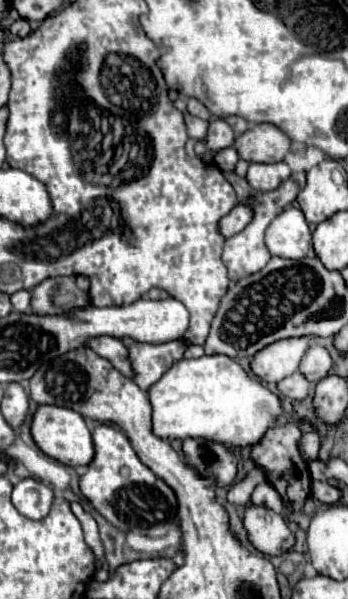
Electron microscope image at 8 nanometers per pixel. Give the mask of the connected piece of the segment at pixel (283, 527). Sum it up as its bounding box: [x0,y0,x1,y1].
[244,505,296,555]

